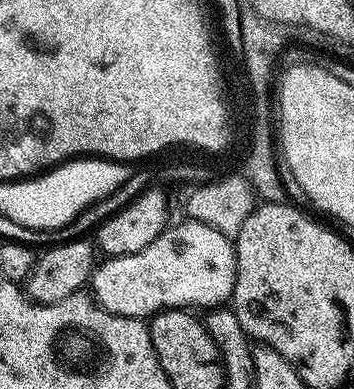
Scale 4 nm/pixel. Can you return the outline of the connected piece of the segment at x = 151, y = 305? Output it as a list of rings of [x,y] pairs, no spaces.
[[[186,218],[185,223],[174,222],[147,245],[147,249],[139,249],[139,253],[115,255],[106,258],[105,264],[98,266],[91,276],[92,294],[96,302],[107,311],[132,319],[152,317],[159,311],[170,309],[217,309],[228,304],[233,298],[233,286],[237,276],[237,252],[230,236],[219,229],[198,220]]]

